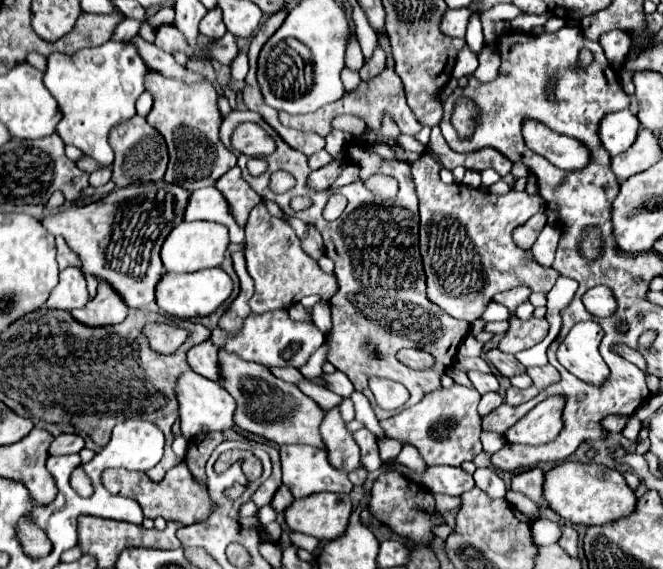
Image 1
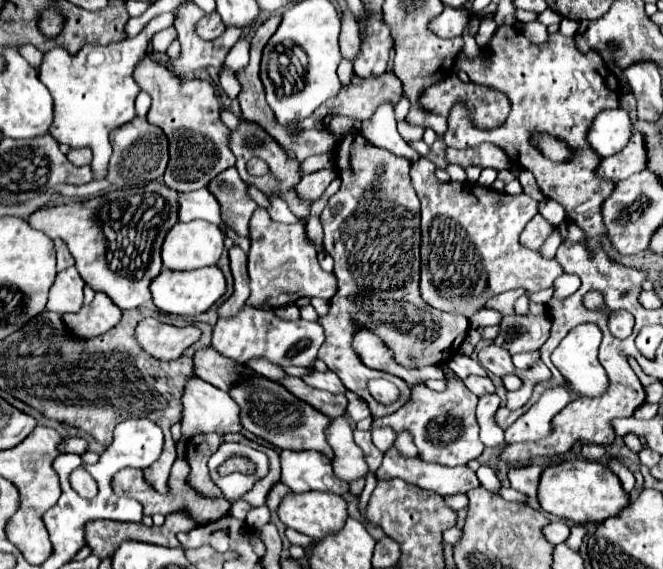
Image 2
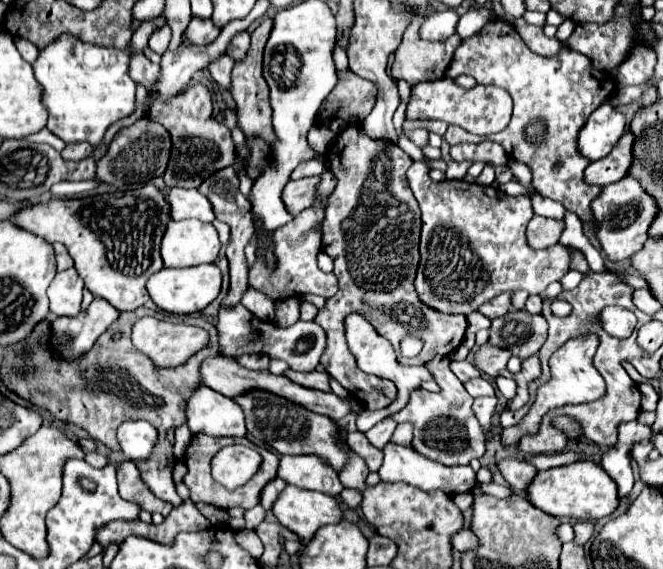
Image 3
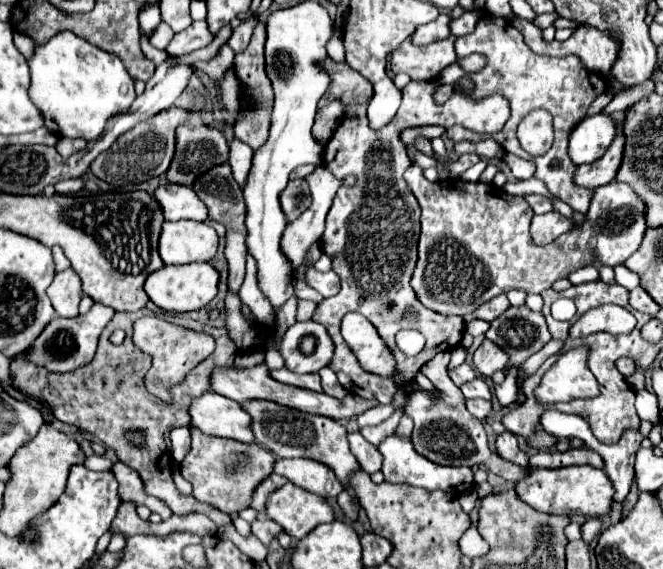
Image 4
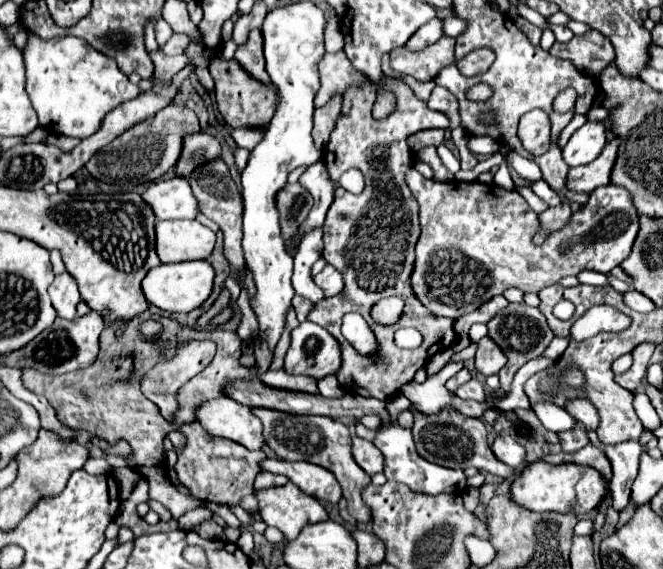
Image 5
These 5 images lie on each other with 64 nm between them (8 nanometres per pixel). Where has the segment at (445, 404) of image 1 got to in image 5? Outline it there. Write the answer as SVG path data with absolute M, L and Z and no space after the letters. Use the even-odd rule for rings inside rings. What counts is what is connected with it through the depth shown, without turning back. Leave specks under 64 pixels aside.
M448 348L448 350L440 350L440 352L426 364L426 374L428 374L428 376L436 376L436 374L450 362L452 354L454 354L452 348ZM410 406L412 414L414 414L414 426L412 426L412 434L414 434L414 444L416 450L422 458L426 458L432 464L440 464L446 468L478 468L484 472L490 472L494 476L500 478L510 478L516 474L516 468L500 462L488 440L486 440L486 426L480 418L470 418L464 416L462 412L458 412L452 406L442 408L438 414L420 414L420 410L416 410L414 406Z

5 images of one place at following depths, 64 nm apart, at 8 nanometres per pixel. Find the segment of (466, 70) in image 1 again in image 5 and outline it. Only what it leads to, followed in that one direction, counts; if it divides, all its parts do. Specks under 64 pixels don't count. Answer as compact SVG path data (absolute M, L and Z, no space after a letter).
M452 16L452 18L446 18L444 20L444 32L446 36L460 36L464 30L466 30L468 22L458 18L458 16Z

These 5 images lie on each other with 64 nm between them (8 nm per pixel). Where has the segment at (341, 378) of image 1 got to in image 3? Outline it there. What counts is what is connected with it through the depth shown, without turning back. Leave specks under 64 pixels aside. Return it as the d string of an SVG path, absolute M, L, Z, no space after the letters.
M288 370L288 372L284 372L288 378L292 378L296 384L302 384L302 386L306 386L306 388L314 388L314 390L322 390L322 392L326 392L326 390L330 390L330 374L328 372L318 372L318 370L314 370L314 372L294 372L294 370Z

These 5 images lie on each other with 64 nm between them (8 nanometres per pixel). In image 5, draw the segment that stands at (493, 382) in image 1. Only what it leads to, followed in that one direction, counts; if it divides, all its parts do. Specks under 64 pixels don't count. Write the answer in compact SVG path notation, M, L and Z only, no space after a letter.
M472 378L470 382L466 382L464 386L460 386L456 390L456 396L464 398L464 400L478 400L478 402L484 402L488 398L488 392L484 388L484 384L478 380L478 378Z

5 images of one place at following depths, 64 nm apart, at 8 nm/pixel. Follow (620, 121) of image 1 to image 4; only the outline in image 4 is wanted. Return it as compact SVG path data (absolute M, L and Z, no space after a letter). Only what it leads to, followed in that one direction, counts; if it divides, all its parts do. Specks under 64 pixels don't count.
M592 114L576 130L570 138L570 158L576 164L590 164L604 156L608 146L616 136L616 122L604 114Z

